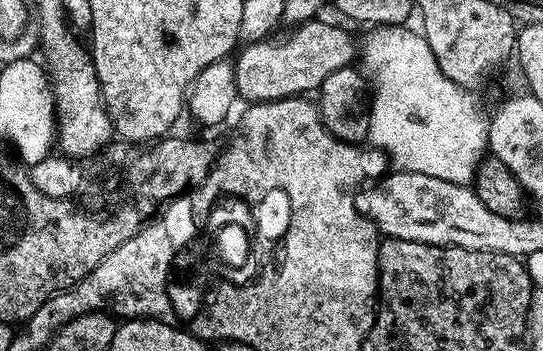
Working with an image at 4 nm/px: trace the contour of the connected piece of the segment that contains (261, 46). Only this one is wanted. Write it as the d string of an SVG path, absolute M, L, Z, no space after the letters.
M314 18L296 25L282 40L268 38L244 45L235 56L238 97L245 102L258 102L313 94L321 87L327 74L350 67L359 56L358 41L353 41L347 29L321 19Z

